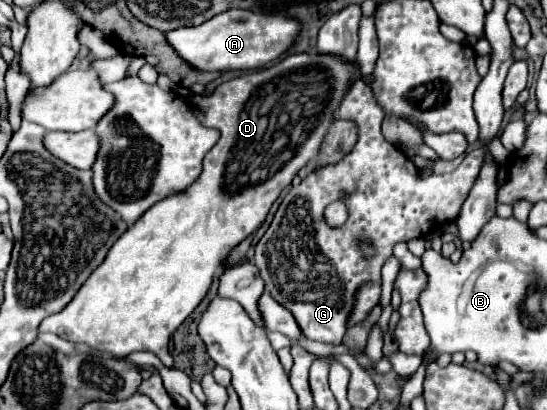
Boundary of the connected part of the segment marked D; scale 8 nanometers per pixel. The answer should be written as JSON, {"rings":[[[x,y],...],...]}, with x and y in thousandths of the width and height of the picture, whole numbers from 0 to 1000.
{"rings":[[[547,127],[492,166],[415,195],[378,234],[353,229],[346,249],[353,254],[360,293],[371,307],[404,322],[400,346],[371,385],[371,420],[346,459],[280,498],[276,512],[239,546],[239,556],[232,556],[203,600],[196,634],[137,717],[137,732],[112,761],[86,771],[71,790],[69,810],[97,810],[119,829],[152,834],[166,849],[199,859],[210,873],[225,873],[247,854],[272,854],[287,863],[305,898],[320,898],[305,854],[313,815],[375,727],[389,668],[408,649],[430,600],[484,541],[488,517],[510,473],[569,385],[583,380],[612,293],[612,273],[638,224],[649,180],[660,180],[653,151],[623,146],[623,137],[612,132]]]}

